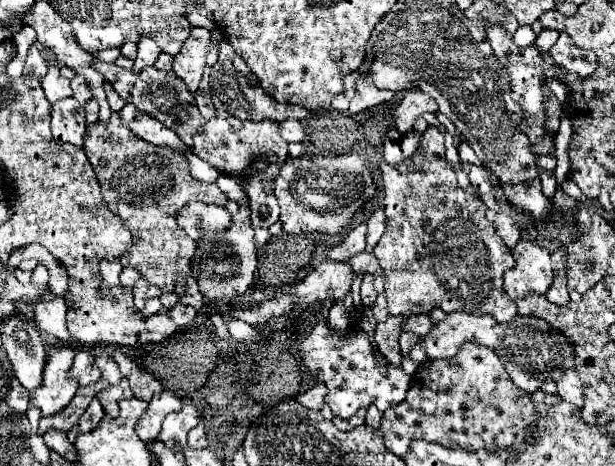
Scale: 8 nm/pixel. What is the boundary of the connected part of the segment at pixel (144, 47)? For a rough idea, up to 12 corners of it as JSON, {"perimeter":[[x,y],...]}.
{"perimeter":[[140,37],[134,73],[154,65],[160,55],[158,45],[148,37]]}

